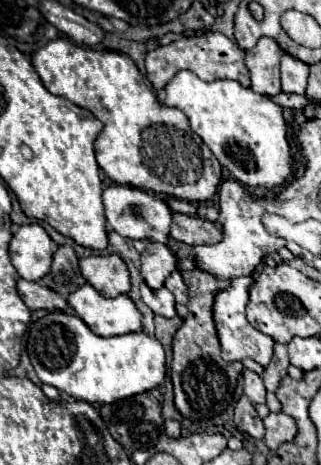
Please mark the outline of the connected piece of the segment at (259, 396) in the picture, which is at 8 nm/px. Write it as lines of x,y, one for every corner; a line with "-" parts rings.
244,371
244,393
246,397
258,405
258,403
266,403
266,387
264,381
252,373
252,371

